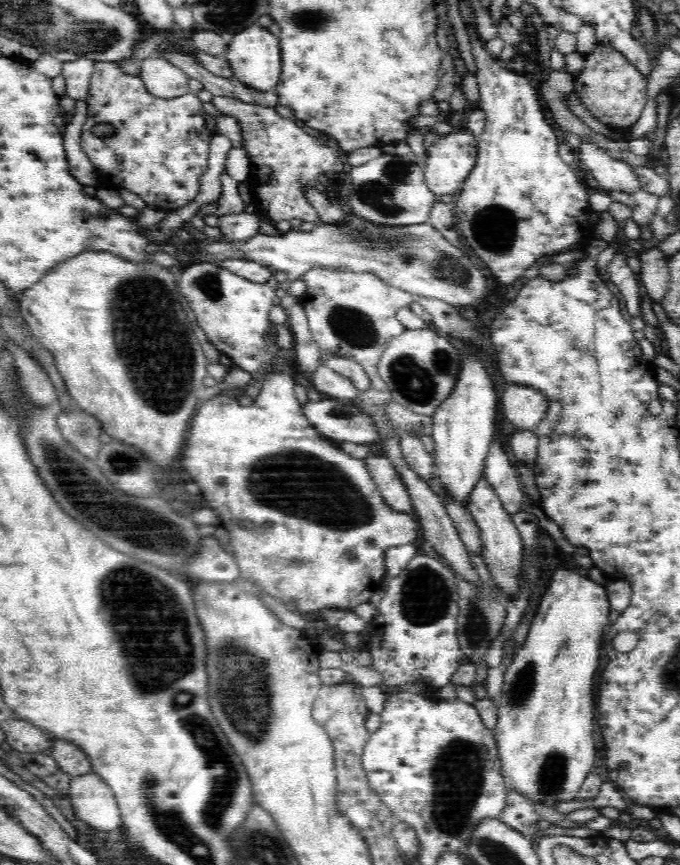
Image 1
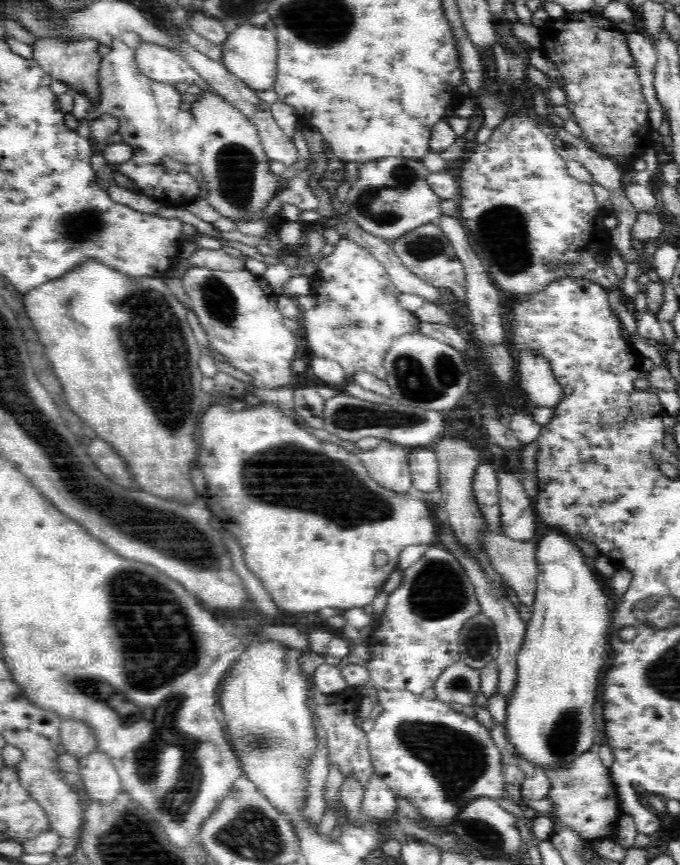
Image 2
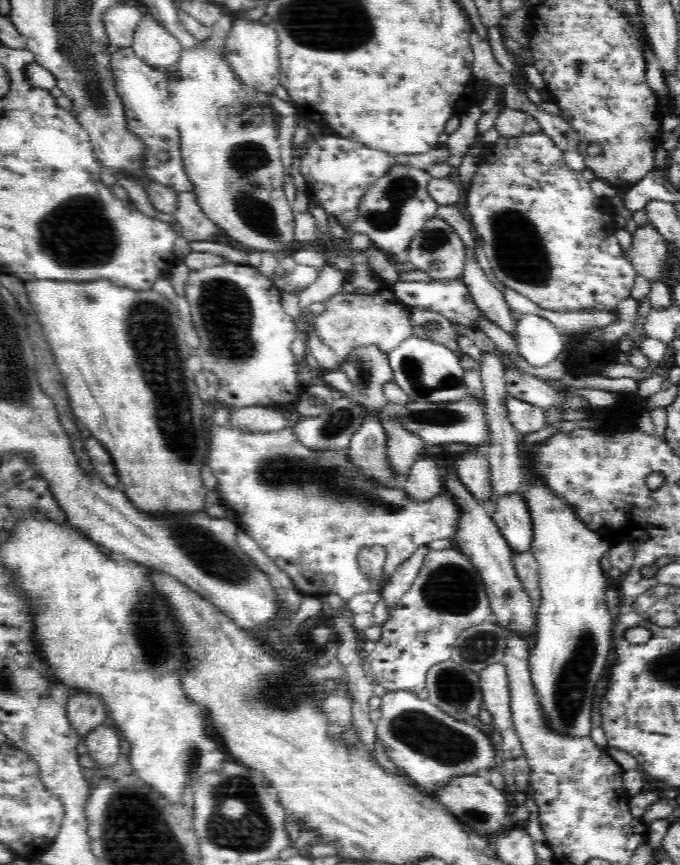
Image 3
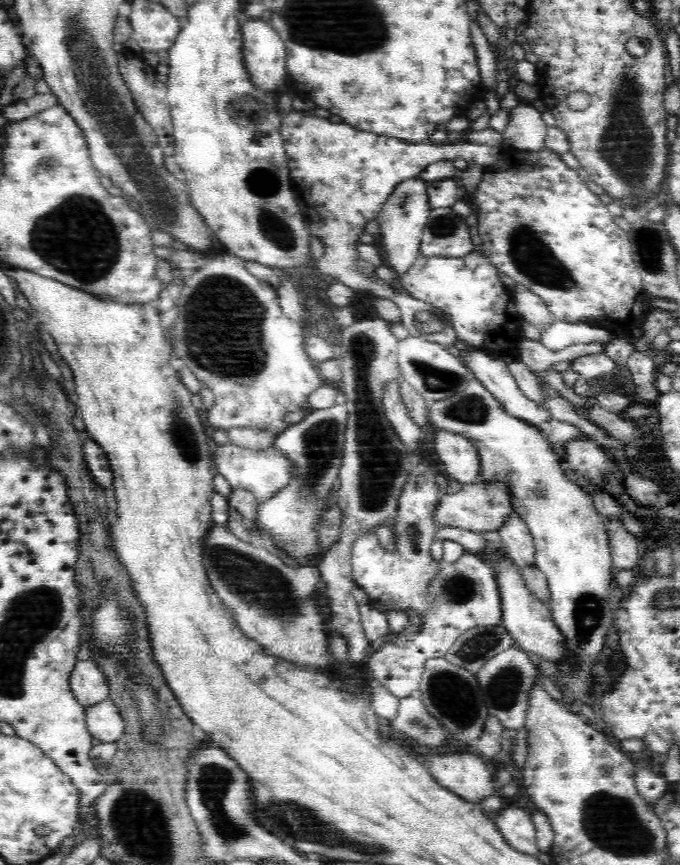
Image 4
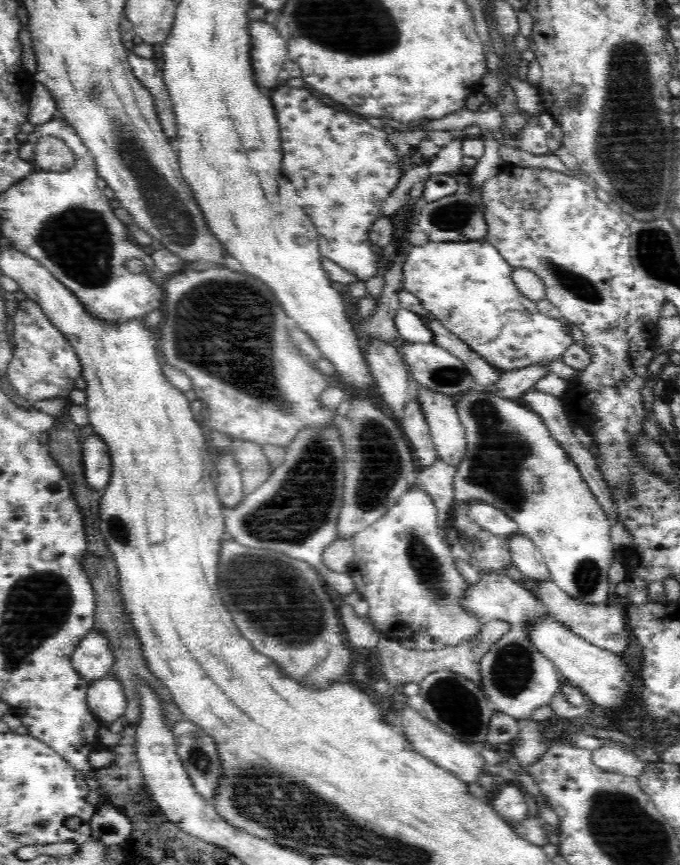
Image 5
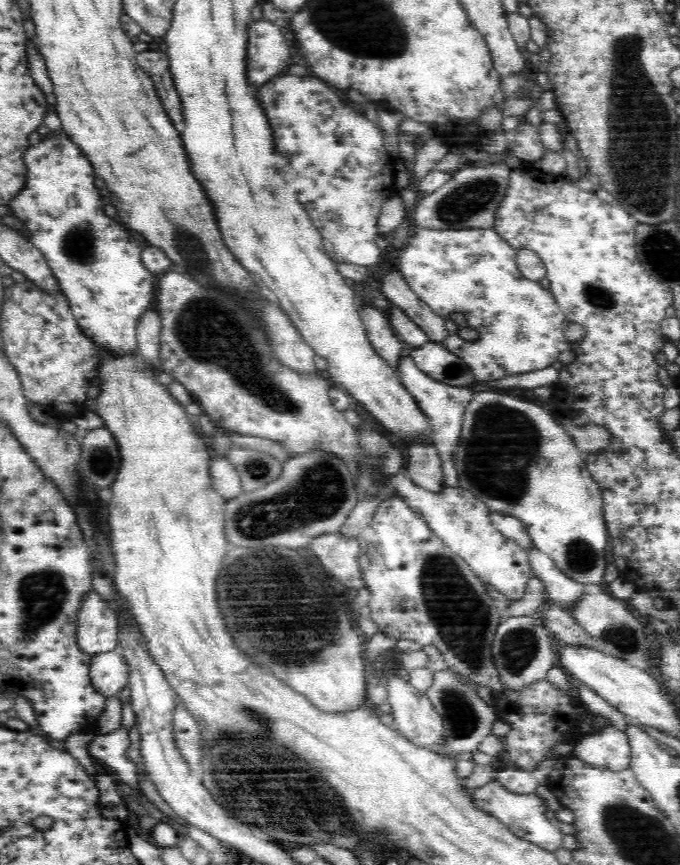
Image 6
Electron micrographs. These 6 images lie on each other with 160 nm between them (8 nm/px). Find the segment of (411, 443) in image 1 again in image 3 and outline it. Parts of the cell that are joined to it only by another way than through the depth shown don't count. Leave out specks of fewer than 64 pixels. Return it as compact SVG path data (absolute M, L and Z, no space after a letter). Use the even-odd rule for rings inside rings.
M429 455L420 457L412 464L402 489L407 498L415 502L429 501L444 490L441 469L434 458Z

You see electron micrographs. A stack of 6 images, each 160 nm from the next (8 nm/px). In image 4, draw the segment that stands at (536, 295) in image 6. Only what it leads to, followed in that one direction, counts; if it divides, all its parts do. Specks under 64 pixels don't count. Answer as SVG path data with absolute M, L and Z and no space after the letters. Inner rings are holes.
M473 251L463 257L452 257L445 255L420 255L415 260L412 268L400 278L401 284L404 285L404 292L410 296L429 302L432 306L446 313L450 323L456 329L458 342L466 342L473 348L486 350L492 354L509 354L509 356L519 356L522 348L522 340L525 340L522 332L522 315L518 314L517 304L510 289L506 289L498 277L500 269L489 260L488 254L482 255ZM554 320L552 324L544 325L539 332L541 333L539 342L542 343L542 346L554 351L578 343L608 343L613 339L613 336L605 328L558 320Z

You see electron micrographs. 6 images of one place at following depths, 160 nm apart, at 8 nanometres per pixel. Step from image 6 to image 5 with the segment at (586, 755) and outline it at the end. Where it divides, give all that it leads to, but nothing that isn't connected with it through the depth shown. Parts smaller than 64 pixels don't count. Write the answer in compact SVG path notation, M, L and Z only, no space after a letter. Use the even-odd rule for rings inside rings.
M620 742L592 750L593 763L600 769L616 771L620 775L638 777L643 764L632 751L626 751Z

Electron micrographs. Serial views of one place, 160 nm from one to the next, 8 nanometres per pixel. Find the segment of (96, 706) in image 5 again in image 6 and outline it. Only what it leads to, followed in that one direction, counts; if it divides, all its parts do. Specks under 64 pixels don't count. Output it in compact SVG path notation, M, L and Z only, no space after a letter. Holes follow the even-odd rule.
M118 650L92 656L90 677L94 687L104 693L106 699L118 696L129 686L129 670Z

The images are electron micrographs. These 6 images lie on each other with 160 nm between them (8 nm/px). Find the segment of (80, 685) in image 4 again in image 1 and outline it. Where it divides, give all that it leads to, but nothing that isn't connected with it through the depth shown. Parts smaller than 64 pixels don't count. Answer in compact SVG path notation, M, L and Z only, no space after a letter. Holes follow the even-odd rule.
M55 739L51 757L70 779L90 772L90 760L86 760L86 754L78 752L78 748L67 740Z

